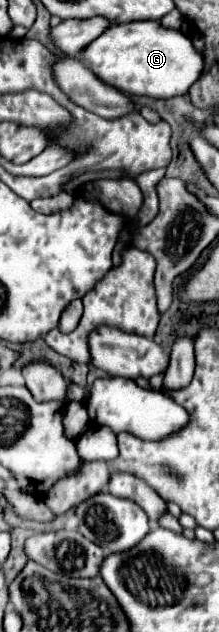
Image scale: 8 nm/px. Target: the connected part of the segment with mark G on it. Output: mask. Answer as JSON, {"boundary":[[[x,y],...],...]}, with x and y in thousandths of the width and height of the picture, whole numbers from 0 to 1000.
{"boundary":[[[616,33],[616,36],[543,36],[479,46],[397,78],[379,78],[370,93],[406,100],[406,109],[489,134],[534,138],[589,150],[671,150],[708,157],[772,157],[863,144],[863,138],[900,128],[927,112],[927,87],[881,78],[872,62],[799,46],[753,46],[726,33]]]}

